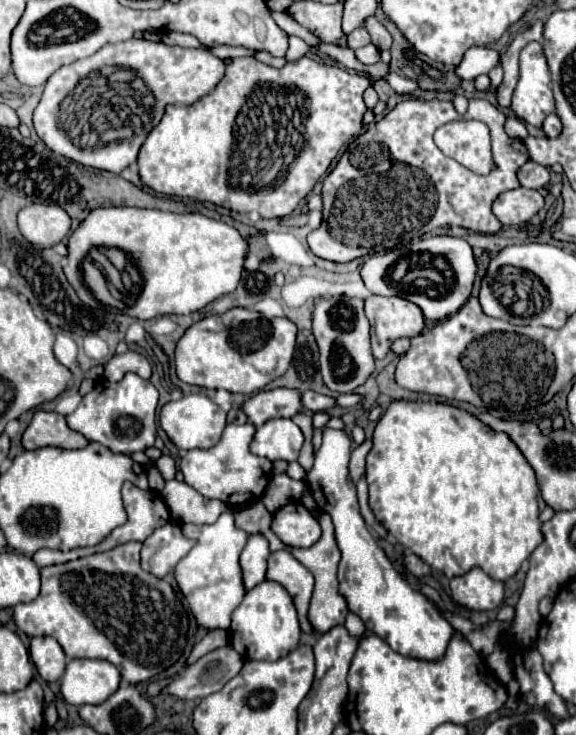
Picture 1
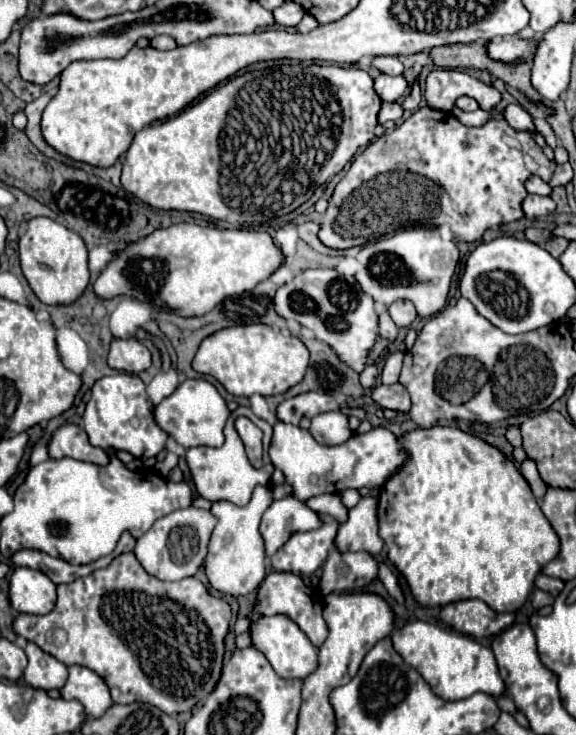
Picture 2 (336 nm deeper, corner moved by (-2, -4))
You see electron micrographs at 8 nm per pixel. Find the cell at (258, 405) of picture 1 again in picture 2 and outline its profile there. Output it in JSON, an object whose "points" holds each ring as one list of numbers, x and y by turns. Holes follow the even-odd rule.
{"points":[[301,393,297,397,291,397,287,401,283,401,277,407,277,417,283,423,291,423,291,425,299,425,301,417,313,417,325,411,337,411,339,405,337,401,327,395,327,393]]}

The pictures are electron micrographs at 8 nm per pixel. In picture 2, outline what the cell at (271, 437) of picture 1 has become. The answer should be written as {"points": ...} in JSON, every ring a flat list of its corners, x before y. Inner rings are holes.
{"points":[[279,421,271,439,269,457,275,469,283,471,285,483,291,485,293,495,307,501,323,493,339,495,345,489,383,487,385,481,409,459,409,453,403,447,401,437,385,427,373,427,367,433,353,433,345,443,331,447,317,443,307,429]]}

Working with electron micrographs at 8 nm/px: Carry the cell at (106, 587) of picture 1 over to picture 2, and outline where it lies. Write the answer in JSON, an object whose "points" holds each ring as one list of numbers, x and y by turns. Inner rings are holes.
{"points":[[125,553,115,557,107,569,97,569,73,583,59,585,57,595,59,597,51,613,21,613,13,621,15,633,21,633,27,641,33,641,67,667,77,663,95,669,95,673,107,681,115,703,129,705,141,699,167,715,177,715,191,711,215,691,223,669,225,637,229,633,233,613,231,605,221,597,213,597,199,579,187,577,173,583,161,581,149,575,133,553]]}

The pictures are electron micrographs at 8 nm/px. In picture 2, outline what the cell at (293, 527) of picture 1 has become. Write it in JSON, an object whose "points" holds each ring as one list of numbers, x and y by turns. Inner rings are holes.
{"points":[[321,515,323,527,315,531,295,533,273,557,271,565,275,571,287,571,295,575,311,575,323,567,329,549,335,543,339,523,333,517]]}

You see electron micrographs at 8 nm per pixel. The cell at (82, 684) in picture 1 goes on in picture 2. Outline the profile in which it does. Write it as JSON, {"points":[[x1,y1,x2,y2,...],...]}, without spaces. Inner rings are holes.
{"points":[[81,665,69,667,69,679,61,689,63,699,77,699,83,703,89,717,101,717,111,705,107,683,91,669]]}

